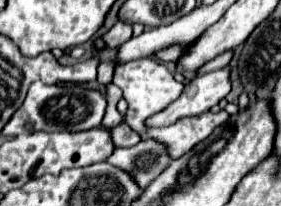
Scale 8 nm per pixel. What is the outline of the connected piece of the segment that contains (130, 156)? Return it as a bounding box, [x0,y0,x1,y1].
[107,142,171,188]

